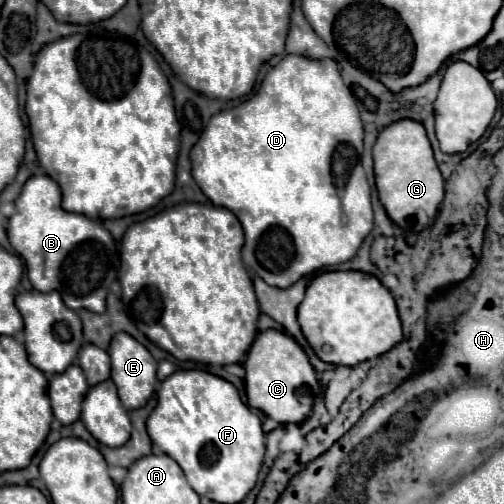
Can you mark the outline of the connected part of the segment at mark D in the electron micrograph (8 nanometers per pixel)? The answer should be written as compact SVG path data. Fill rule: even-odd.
M290 54L290 56L282 58L268 72L268 76L264 78L264 82L262 82L260 90L256 92L256 96L248 98L240 106L234 106L230 110L222 110L216 116L212 116L212 120L206 126L206 130L202 132L198 144L190 152L190 158L192 158L192 176L196 180L196 184L200 186L200 190L212 200L214 206L228 208L240 220L240 224L244 228L244 236L246 236L246 242L244 242L244 248L242 248L242 260L266 284L276 286L276 288L290 288L302 276L312 274L316 270L320 270L322 266L342 264L342 262L350 260L358 252L362 240L370 234L370 230L374 226L374 218L372 218L372 204L370 204L370 186L368 186L364 168L360 164L362 136L364 136L364 128L362 128L362 120L360 120L356 98L352 96L350 88L342 82L342 76L338 72L336 62L328 60L328 58L324 58L324 60L312 60L312 58Z

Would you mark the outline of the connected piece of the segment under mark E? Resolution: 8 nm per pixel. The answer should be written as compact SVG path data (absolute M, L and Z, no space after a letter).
M120 332L120 334L116 334L112 338L110 348L108 348L108 354L112 358L112 380L114 380L116 388L118 388L118 396L122 398L122 404L128 410L142 408L150 400L150 396L154 394L158 362L154 360L154 356L138 340L134 340L126 332Z

